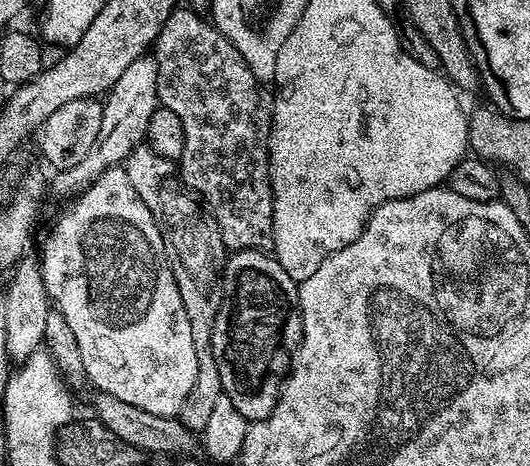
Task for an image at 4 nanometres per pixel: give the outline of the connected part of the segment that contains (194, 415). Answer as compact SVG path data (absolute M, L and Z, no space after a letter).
M138 144L125 157L123 165L127 180L131 180L131 188L139 192L139 200L147 204L159 228L165 255L175 276L183 308L187 311L187 321L191 324L191 341L195 343L195 360L199 362L199 372L187 400L183 400L179 417L188 430L202 432L207 427L207 420L210 419L216 400L223 394L211 336L221 303L221 276L225 273L227 257L225 241L212 214L178 177L179 170L174 159L159 156L148 144Z

